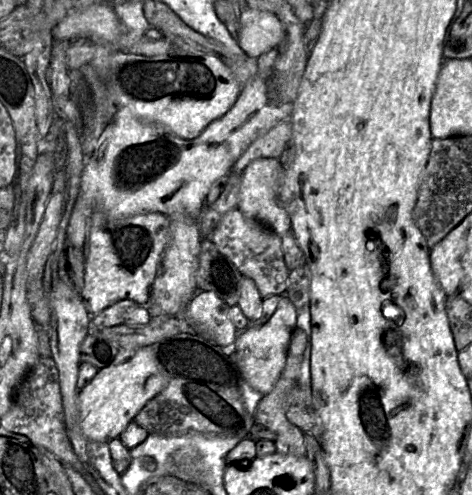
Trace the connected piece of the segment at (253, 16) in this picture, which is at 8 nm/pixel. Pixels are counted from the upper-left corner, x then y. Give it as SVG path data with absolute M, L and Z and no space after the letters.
M246 6L241 12L239 46L252 58L278 47L286 40L286 30L275 13Z

